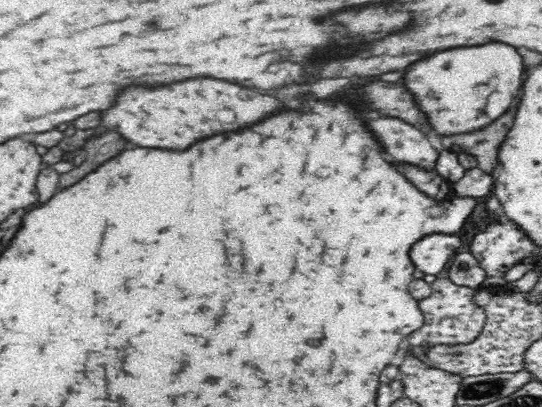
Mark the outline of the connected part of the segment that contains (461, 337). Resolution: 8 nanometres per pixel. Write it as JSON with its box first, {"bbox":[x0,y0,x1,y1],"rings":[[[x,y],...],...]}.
{"bbox":[408,278,484,347],"rings":[[[436,278],[430,283],[430,287],[432,295],[419,301],[423,315],[422,327],[412,335],[408,335],[408,343],[432,347],[436,343],[454,345],[454,343],[470,343],[472,339],[476,339],[476,335],[480,335],[484,327],[484,309],[472,303],[474,288],[456,285],[448,278]]]}

